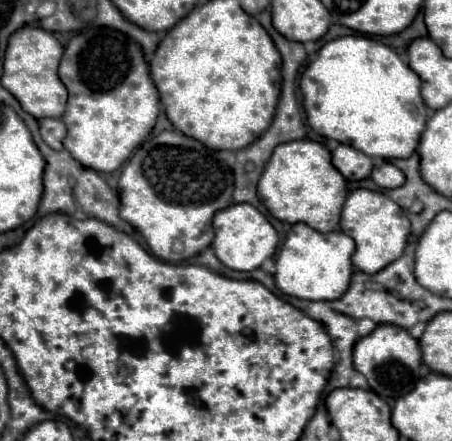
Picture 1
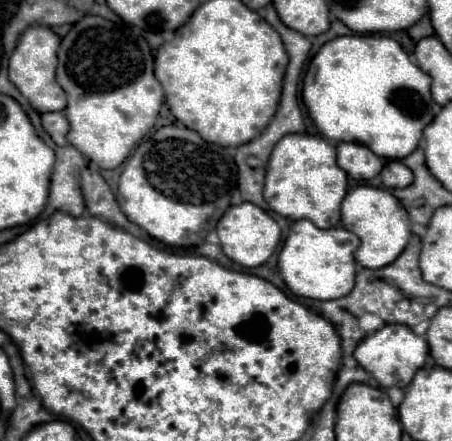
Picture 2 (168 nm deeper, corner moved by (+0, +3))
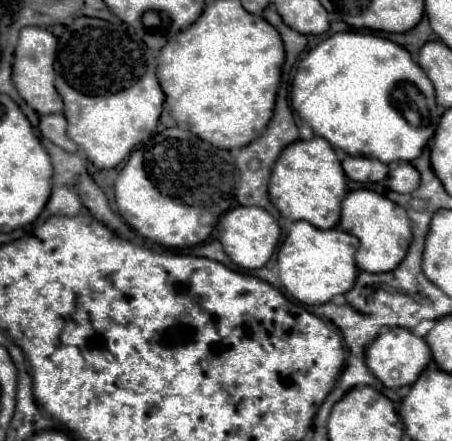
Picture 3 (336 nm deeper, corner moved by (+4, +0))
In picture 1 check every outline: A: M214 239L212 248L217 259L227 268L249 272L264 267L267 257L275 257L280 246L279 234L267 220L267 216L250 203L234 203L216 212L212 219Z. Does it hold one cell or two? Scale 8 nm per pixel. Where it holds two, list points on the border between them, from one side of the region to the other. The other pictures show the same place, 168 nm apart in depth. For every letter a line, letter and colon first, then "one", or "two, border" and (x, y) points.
A: one

